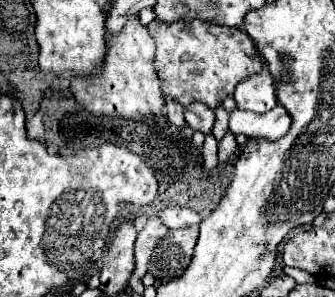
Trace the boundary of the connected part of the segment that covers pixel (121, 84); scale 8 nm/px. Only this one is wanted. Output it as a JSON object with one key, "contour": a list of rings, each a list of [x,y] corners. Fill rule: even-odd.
{"contour":[[[138,17],[130,19],[124,29],[118,35],[106,35],[108,39],[108,55],[104,59],[104,67],[98,75],[94,77],[72,77],[72,93],[76,97],[76,101],[80,101],[80,105],[84,107],[86,113],[96,115],[96,117],[124,117],[124,119],[132,119],[132,121],[142,121],[148,123],[150,119],[160,119],[166,117],[166,99],[162,93],[162,79],[158,77],[156,69],[154,69],[154,43],[152,37],[148,35],[146,27],[142,27],[138,23]]]}

